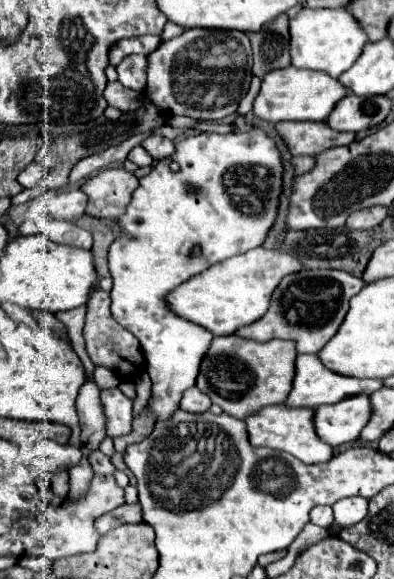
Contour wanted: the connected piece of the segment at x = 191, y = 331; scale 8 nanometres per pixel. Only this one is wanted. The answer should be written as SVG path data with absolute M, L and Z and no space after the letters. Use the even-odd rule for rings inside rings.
M260 128L232 134L202 132L196 136L188 136L176 144L172 160L180 164L178 172L172 172L168 162L158 162L154 170L140 180L140 186L136 188L132 202L126 208L126 214L120 218L124 234L112 242L108 252L108 268L114 280L110 292L112 316L120 326L130 330L138 338L144 350L146 370L152 380L148 410L154 414L156 422L170 420L172 414L180 408L180 398L190 386L194 386L200 358L206 354L214 338L208 330L172 316L172 312L164 308L164 294L216 262L258 248L276 218L278 196L282 190L280 154L274 142ZM186 184L198 186L198 192L190 194L186 190ZM196 244L202 248L202 254L190 258L190 250Z

